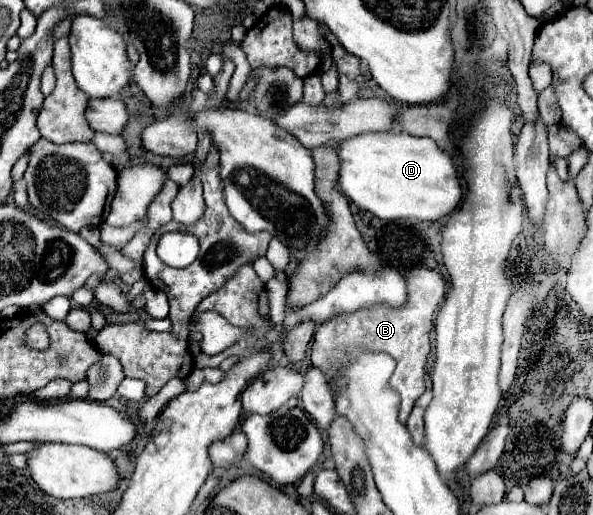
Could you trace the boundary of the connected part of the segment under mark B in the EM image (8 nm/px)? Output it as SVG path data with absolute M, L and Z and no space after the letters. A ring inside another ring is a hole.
M416 267L404 273L404 279L408 287L408 299L402 307L374 305L374 307L358 309L354 313L336 315L326 323L318 325L310 351L312 365L322 369L326 375L334 375L336 369L342 367L354 355L354 347L364 347L370 351L382 351L392 355L396 359L396 371L390 377L390 387L400 393L402 423L406 423L416 399L426 389L424 375L426 375L426 361L430 353L430 331L432 331L434 313L444 297L442 277L428 267Z

